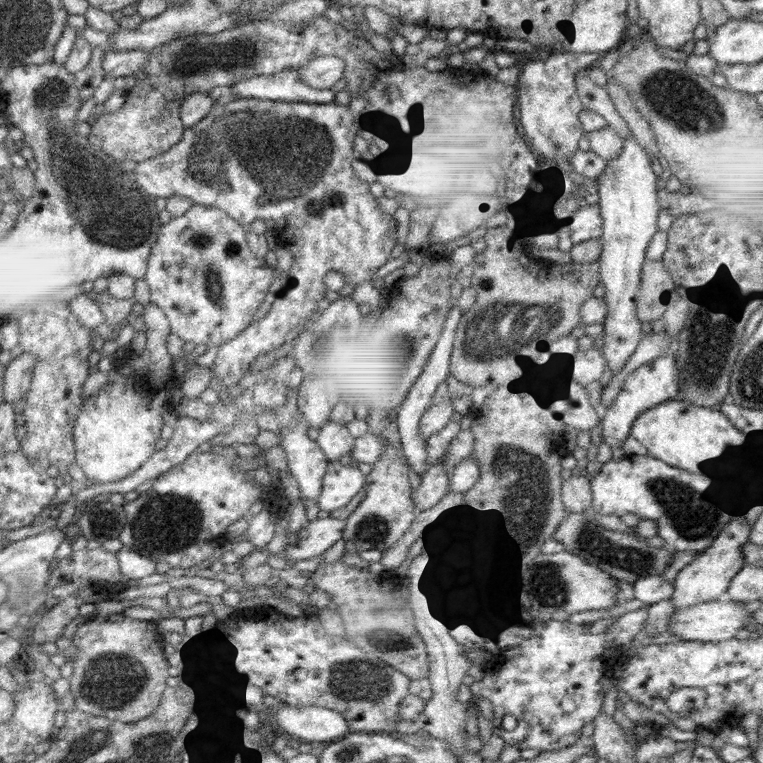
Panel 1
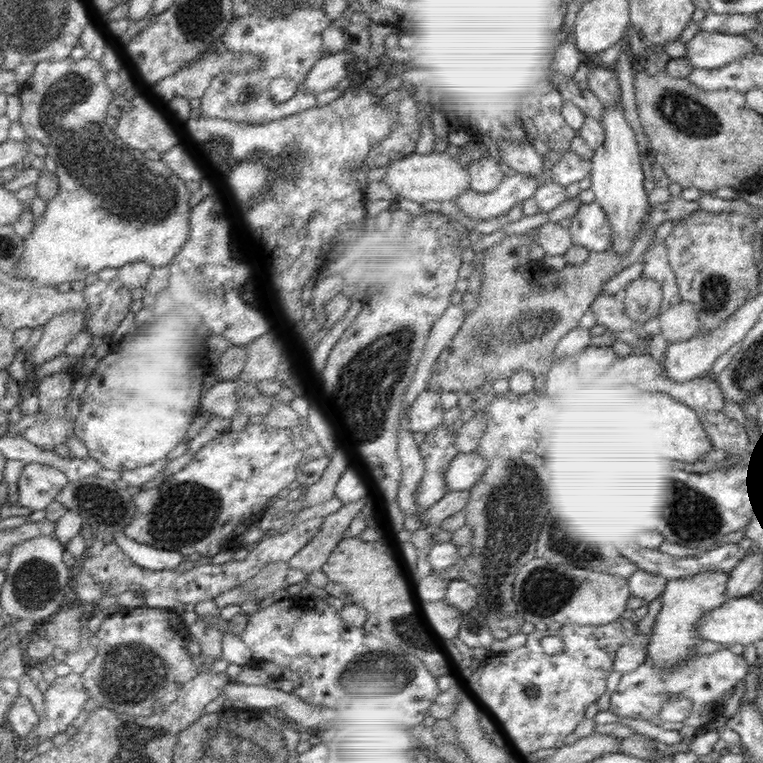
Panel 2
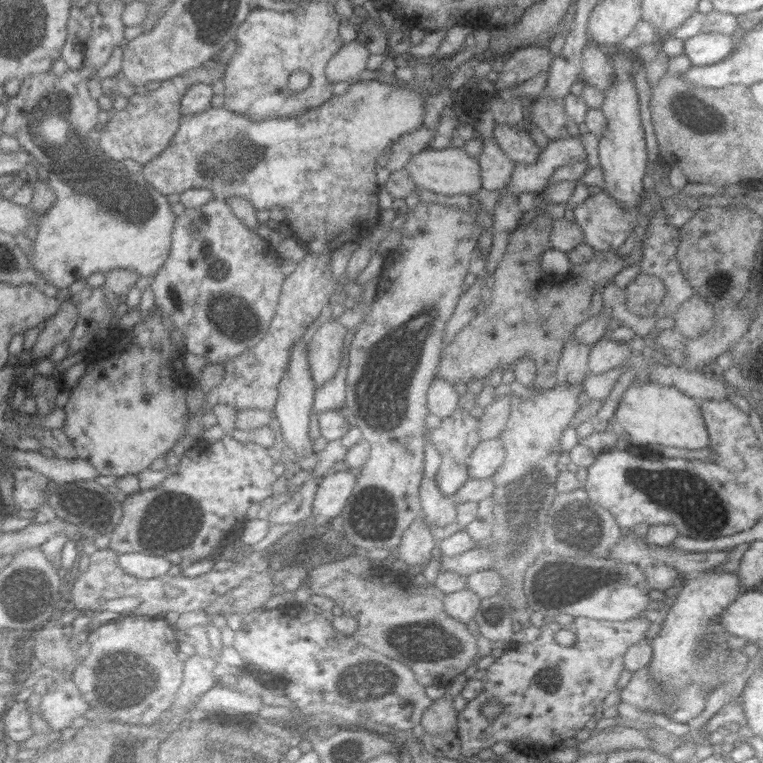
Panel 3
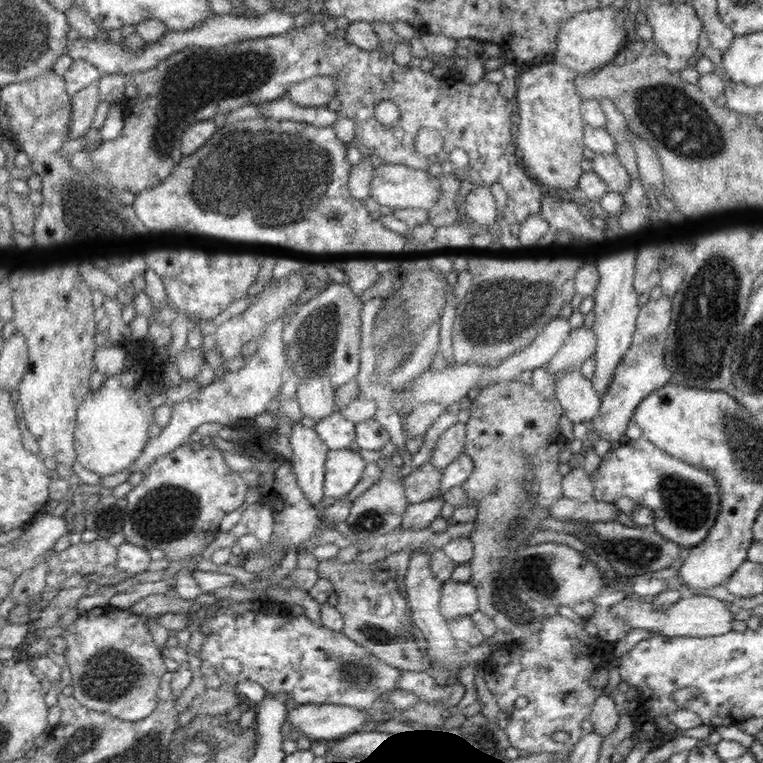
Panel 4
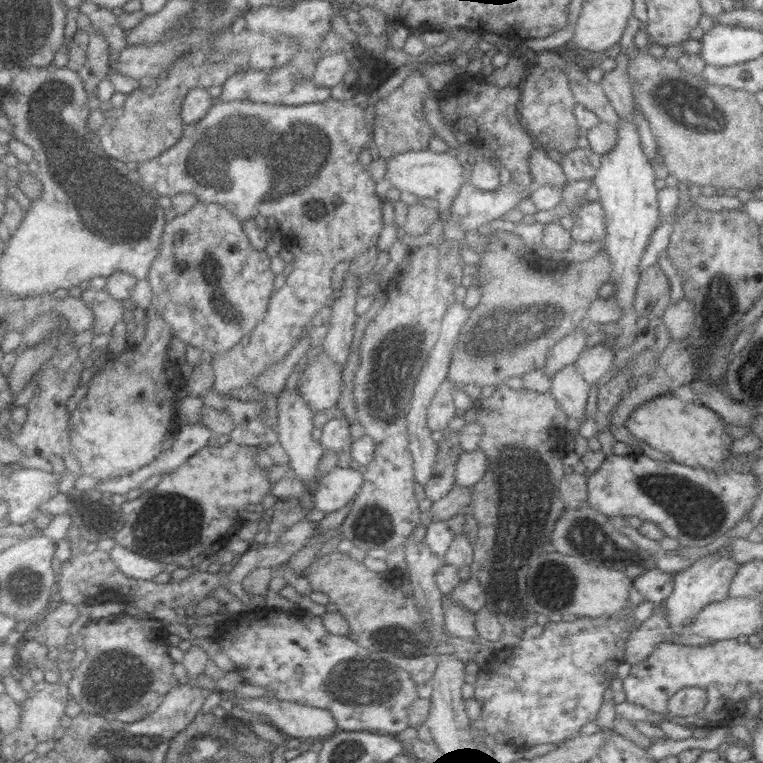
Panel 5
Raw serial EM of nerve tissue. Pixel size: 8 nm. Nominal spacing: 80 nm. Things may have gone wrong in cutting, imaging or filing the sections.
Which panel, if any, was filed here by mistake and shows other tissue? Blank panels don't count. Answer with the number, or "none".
none

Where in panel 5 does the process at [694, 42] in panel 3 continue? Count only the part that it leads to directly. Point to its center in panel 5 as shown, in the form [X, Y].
[722, 45]

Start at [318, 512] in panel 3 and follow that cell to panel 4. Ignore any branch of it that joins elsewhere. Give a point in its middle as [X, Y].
[342, 468]

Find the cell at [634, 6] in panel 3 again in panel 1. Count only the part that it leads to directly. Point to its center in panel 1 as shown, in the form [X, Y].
[599, 25]

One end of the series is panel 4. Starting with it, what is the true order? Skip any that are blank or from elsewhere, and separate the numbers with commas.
4, 1, 5, 2, 3

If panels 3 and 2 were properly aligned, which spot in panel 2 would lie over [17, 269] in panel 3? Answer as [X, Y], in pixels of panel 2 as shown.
[25, 264]

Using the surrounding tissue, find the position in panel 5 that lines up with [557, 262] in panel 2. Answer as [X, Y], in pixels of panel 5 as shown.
[563, 259]

